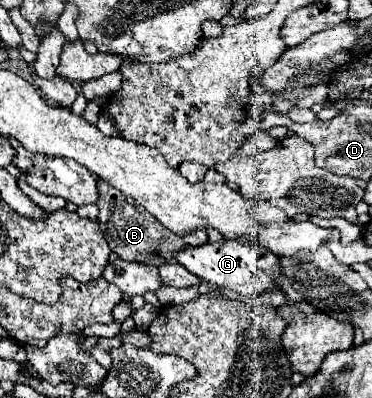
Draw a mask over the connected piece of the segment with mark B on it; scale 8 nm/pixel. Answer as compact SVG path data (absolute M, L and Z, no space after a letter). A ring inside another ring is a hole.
M97 179L97 183L99 183L99 199L97 199L99 217L97 217L97 223L103 229L111 251L123 261L139 261L139 263L157 265L157 267L175 263L175 253L179 249L187 247L185 239L171 233L151 213L147 213L141 205L137 205L133 199L127 199L121 191L115 191L103 179Z

